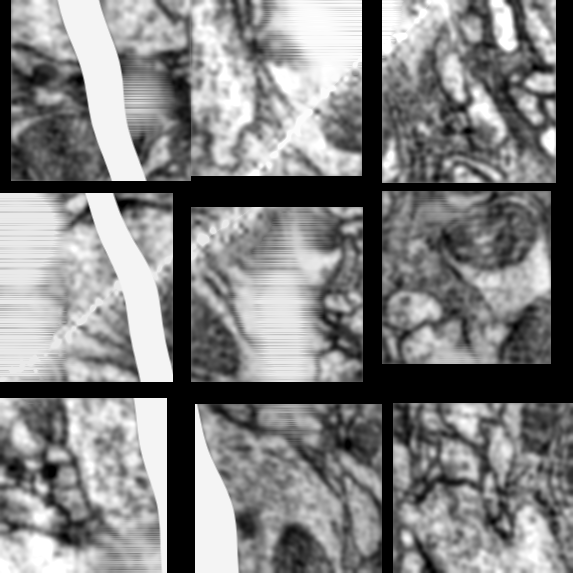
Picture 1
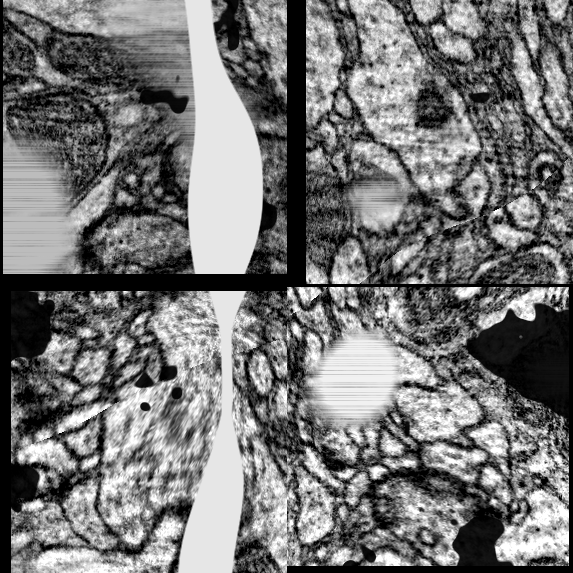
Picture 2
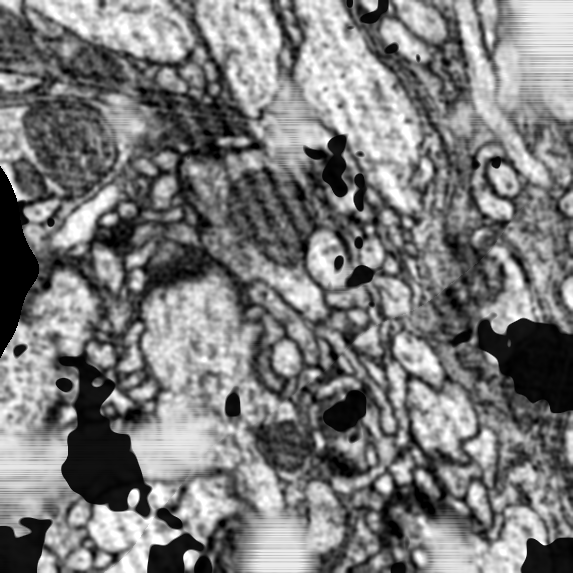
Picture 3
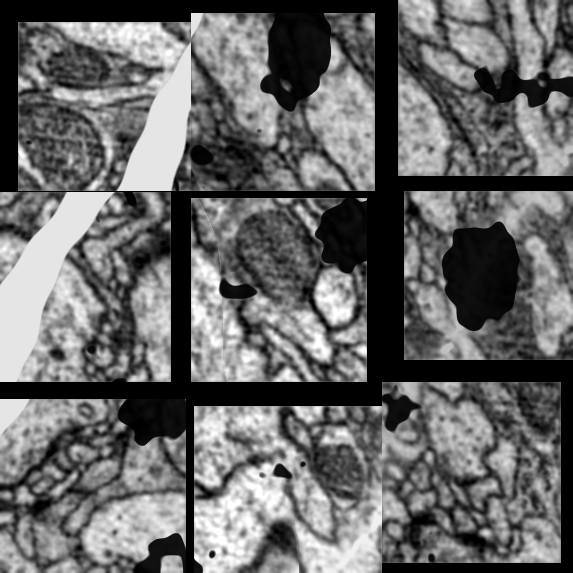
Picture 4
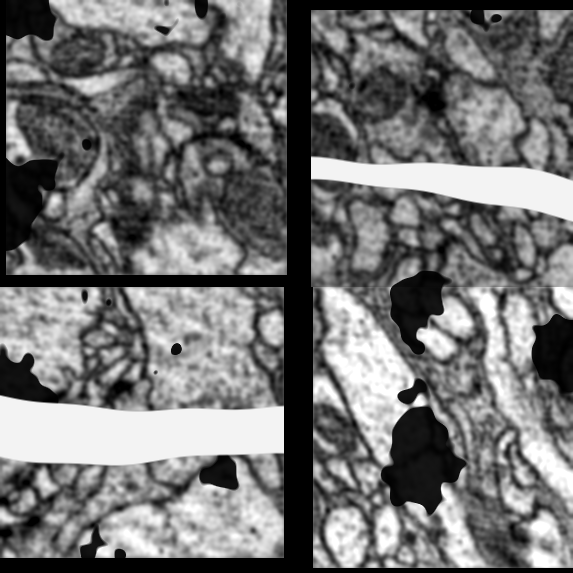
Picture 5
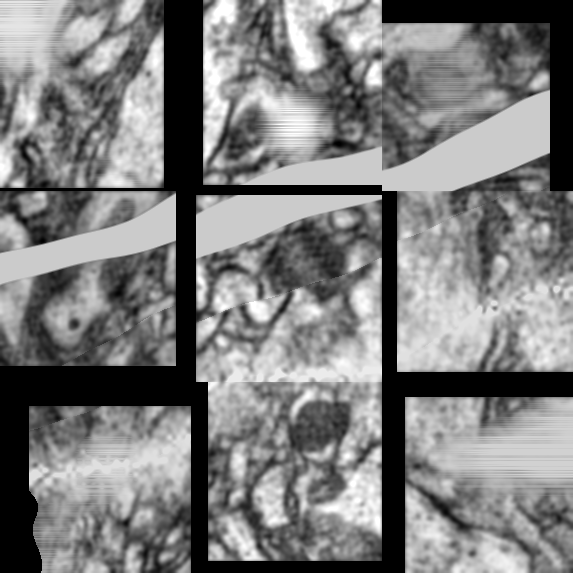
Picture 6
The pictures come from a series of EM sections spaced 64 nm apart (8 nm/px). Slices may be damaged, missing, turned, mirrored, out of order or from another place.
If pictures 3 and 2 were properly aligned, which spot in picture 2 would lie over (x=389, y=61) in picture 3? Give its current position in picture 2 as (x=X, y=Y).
(x=441, y=71)

